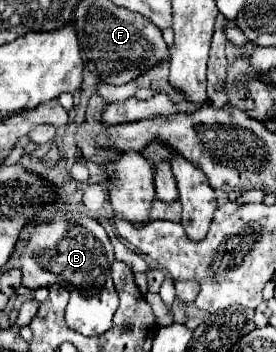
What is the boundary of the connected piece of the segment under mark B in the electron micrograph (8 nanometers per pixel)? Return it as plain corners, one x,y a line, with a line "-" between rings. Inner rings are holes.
61,207
43,209
27,227
29,243
21,253
23,285
30,290
59,283
69,291
69,305
65,309
67,327
81,335
101,335
113,325
119,297
111,281
111,263
115,261
113,245
103,225
83,213
67,213

